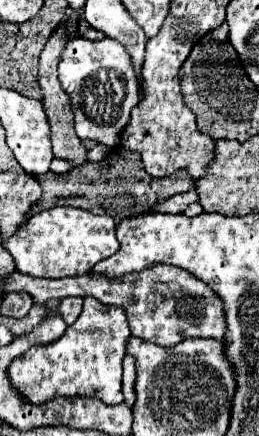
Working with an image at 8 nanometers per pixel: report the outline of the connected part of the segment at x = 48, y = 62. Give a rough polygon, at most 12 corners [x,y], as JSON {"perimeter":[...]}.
{"perimeter":[[64,26],[40,54],[38,84],[56,158],[86,164],[68,96],[58,82]]}

